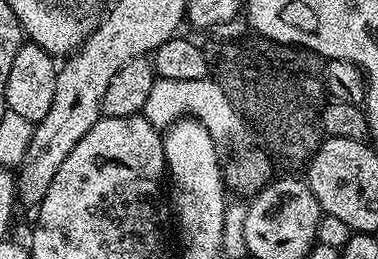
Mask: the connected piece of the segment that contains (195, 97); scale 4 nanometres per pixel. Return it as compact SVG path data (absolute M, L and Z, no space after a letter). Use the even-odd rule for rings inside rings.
M158 77L151 86L141 114L159 131L167 130L177 120L186 116L199 120L214 137L220 137L220 134L232 137L244 129L240 114L230 105L229 98L222 92L221 87L210 77L200 80L174 80Z

